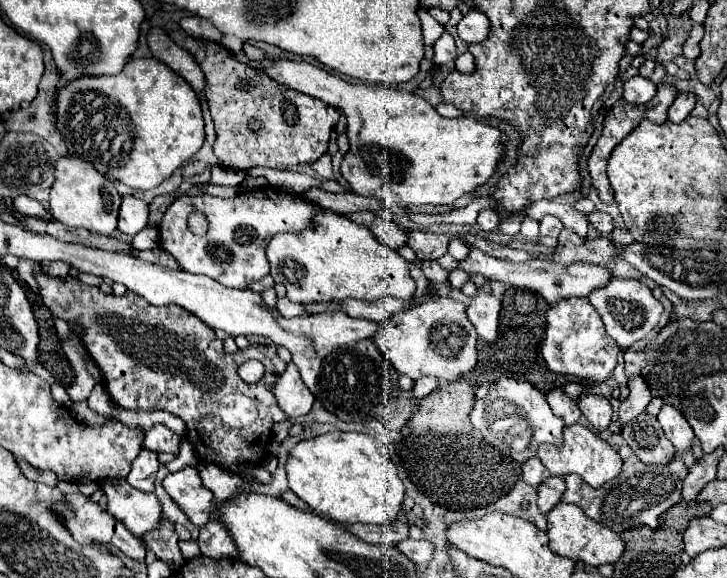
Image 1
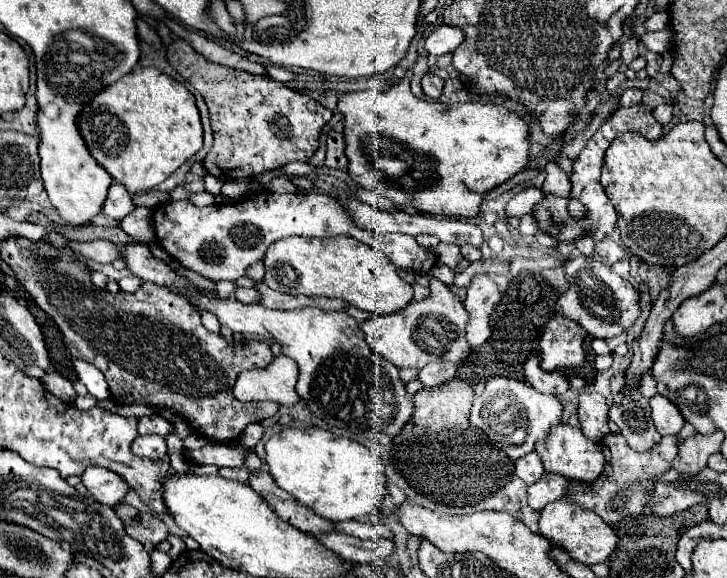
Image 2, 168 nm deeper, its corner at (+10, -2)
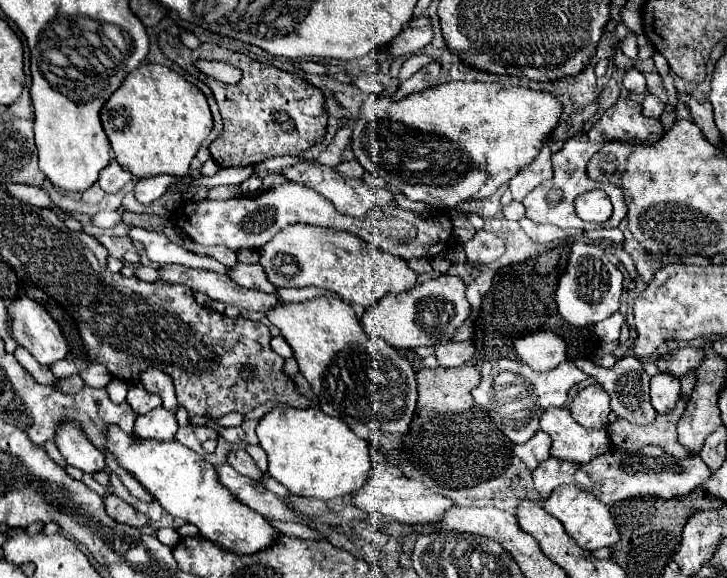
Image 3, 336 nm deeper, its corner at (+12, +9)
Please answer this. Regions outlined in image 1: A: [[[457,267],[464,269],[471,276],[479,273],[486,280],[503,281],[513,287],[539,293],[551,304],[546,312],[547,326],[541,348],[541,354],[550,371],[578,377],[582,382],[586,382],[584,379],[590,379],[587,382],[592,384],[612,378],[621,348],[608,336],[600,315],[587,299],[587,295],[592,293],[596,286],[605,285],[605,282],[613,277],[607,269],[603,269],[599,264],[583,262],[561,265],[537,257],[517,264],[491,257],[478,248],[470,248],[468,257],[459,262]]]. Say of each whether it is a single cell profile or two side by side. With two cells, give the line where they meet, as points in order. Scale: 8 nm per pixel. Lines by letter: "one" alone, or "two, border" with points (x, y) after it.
A: two, border (586, 297), (569, 296), (559, 298), (551, 304)

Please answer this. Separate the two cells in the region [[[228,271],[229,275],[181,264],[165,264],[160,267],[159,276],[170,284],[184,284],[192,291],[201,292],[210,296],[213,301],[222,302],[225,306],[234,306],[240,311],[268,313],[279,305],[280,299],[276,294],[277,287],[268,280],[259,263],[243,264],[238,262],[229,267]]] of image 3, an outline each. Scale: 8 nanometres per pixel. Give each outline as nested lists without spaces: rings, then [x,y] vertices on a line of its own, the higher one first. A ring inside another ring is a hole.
[[[238,262],[228,268],[229,276],[243,288],[257,289],[269,294],[276,293],[277,287],[268,280],[259,263],[243,264]]]
[[[165,264],[160,267],[159,276],[162,280],[170,284],[184,284],[192,291],[201,292],[210,296],[213,301],[222,302],[225,306],[234,306],[240,311],[255,311],[259,313],[268,313],[280,303],[276,293],[266,293],[257,289],[243,288],[236,284],[227,274],[218,274],[211,270],[189,267],[181,264]]]

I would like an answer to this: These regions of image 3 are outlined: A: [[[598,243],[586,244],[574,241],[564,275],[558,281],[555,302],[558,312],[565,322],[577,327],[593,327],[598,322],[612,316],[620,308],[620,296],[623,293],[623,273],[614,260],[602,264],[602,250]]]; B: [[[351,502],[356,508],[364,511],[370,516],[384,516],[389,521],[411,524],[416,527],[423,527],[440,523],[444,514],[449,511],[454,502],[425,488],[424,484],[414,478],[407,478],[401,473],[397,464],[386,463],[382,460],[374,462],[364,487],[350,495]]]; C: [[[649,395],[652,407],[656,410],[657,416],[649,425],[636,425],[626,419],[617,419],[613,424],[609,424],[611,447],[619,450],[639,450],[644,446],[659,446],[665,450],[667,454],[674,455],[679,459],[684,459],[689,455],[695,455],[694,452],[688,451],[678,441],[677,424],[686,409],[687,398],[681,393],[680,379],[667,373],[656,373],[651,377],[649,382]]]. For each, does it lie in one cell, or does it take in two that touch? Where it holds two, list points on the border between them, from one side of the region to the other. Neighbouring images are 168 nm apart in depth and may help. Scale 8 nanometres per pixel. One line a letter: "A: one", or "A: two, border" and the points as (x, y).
A: one
B: one
C: two, border (681, 394), (671, 410), (657, 414)

